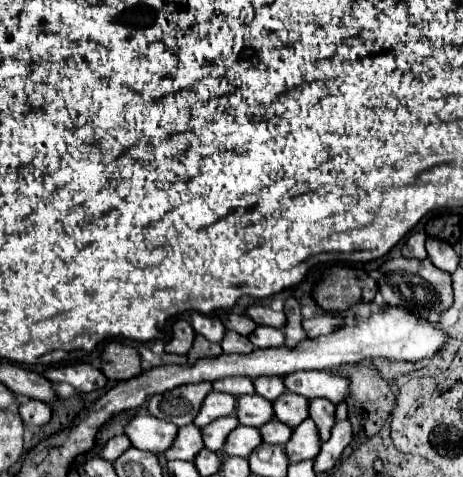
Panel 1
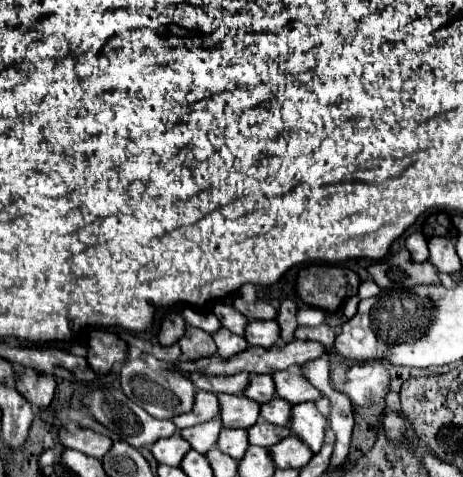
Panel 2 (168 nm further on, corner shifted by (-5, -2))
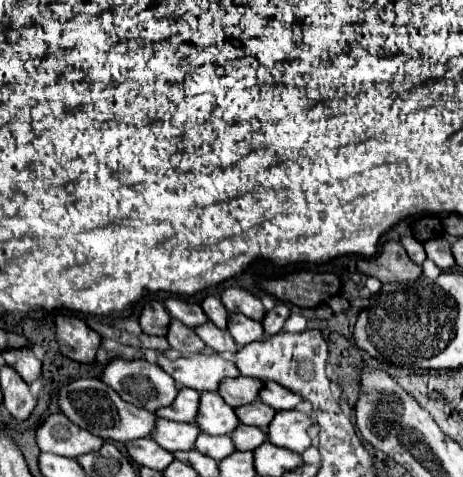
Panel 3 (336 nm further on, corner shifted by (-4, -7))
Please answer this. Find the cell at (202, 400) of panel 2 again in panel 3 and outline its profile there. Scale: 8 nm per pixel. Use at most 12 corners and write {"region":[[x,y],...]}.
{"region":[[180,388],[156,416],[190,424],[200,410],[200,392]]}

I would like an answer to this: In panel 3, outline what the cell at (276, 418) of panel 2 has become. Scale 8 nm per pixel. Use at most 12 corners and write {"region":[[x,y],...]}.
{"region":[[262,400],[236,408],[242,424],[268,428],[276,412]]}

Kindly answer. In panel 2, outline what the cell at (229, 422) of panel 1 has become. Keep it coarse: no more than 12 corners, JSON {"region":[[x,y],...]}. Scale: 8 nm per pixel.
{"region":[[221,421],[179,429],[179,435],[197,453],[215,447]]}

